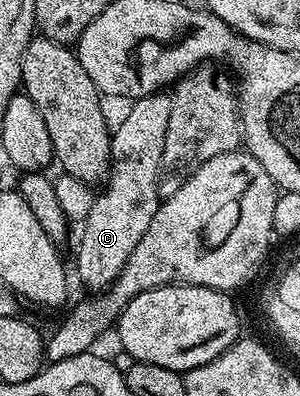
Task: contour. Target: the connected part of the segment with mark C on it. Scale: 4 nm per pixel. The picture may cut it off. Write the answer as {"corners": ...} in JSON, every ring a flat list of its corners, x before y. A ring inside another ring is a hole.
{"corners":[[166,91,154,92,151,96,142,96,139,100,130,101,127,113,119,125,114,125,111,133,111,170,107,174,105,187,96,195,87,219,82,221,83,233,79,236,79,249,75,252,75,268,79,271,79,280,92,293,98,294,104,288,115,283,121,274,129,254,137,247,137,242,149,230,153,214,157,214,161,203,159,195,159,171,161,154,165,154,165,130,169,130,169,110,171,98]]}

